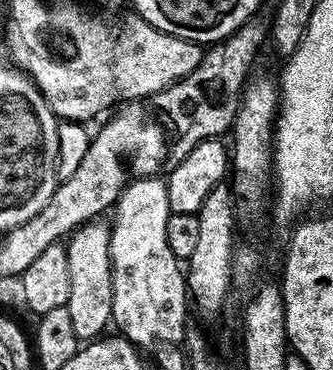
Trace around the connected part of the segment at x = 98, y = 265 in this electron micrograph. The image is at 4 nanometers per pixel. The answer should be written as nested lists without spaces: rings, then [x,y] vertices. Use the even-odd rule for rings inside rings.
[[[103,220],[84,222],[70,235],[66,243],[69,256],[69,280],[71,291],[66,308],[73,320],[73,332],[77,332],[80,340],[94,340],[104,333],[106,326],[112,325],[111,309],[113,308],[113,280],[111,279],[111,228]]]

